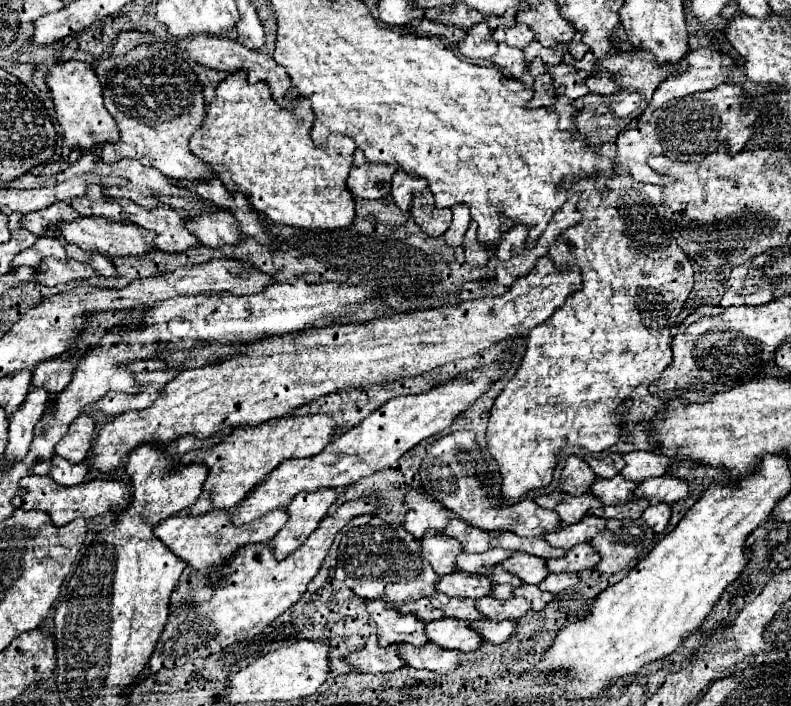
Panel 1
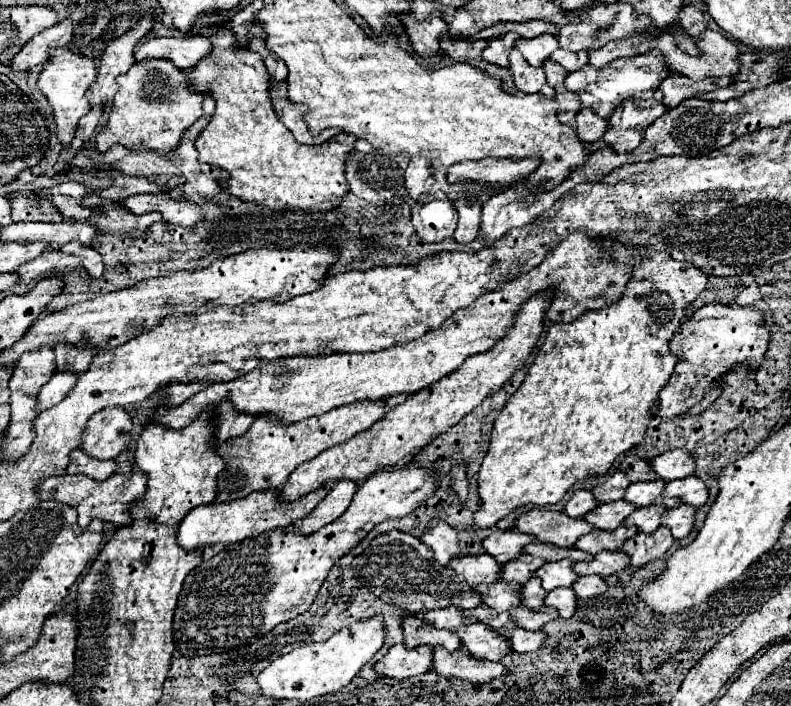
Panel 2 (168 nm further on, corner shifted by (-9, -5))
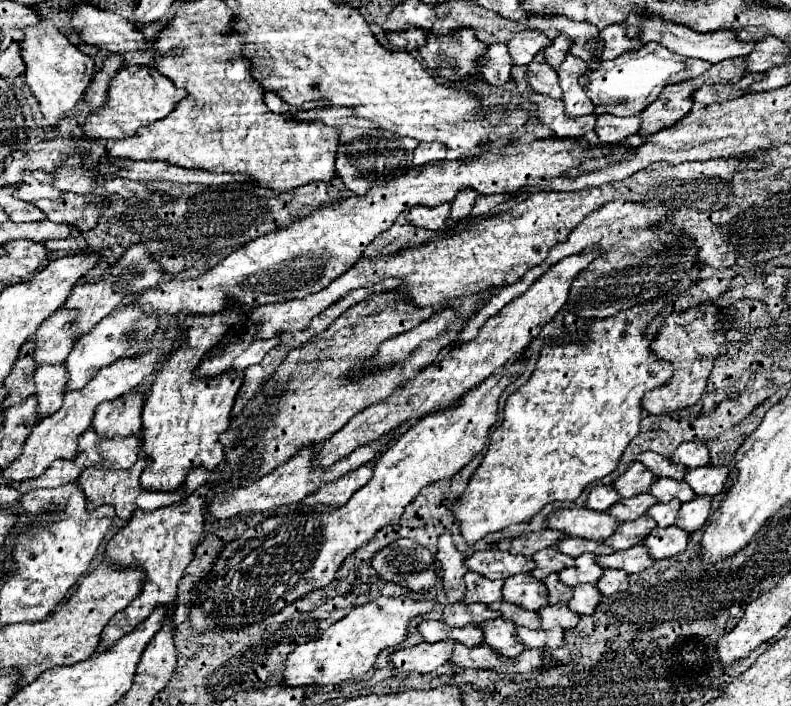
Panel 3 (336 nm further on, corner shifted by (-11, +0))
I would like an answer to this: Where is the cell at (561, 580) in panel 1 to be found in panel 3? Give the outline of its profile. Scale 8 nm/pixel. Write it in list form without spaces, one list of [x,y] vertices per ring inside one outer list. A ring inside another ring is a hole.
[[[605,570],[605,574],[597,582],[597,588],[599,588],[599,592],[603,592],[603,596],[615,594],[615,592],[625,592],[629,588],[629,576],[627,576],[627,572]]]

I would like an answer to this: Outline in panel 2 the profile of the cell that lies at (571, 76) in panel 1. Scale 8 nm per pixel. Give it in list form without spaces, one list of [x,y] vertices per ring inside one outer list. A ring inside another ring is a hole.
[[[653,51],[639,57],[625,57],[613,61],[613,65],[607,65],[605,69],[595,69],[585,65],[585,69],[577,69],[567,75],[565,87],[571,93],[577,93],[583,107],[593,109],[599,117],[609,117],[613,109],[617,109],[625,99],[649,99],[659,83],[665,79],[665,71],[669,71],[663,63],[663,57]]]

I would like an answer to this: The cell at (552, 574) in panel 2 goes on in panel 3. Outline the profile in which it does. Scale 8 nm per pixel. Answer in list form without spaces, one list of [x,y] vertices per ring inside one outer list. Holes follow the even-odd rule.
[[[583,554],[583,556],[575,558],[575,566],[561,570],[559,578],[567,586],[585,584],[585,582],[597,584],[601,574],[603,574],[603,568],[599,568],[599,564],[595,564],[595,554]]]

